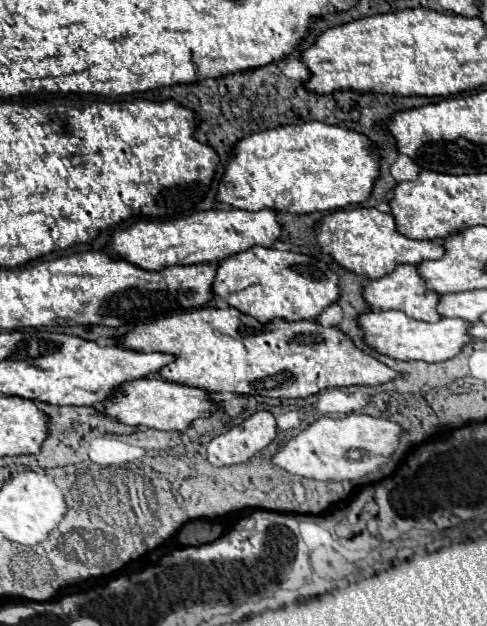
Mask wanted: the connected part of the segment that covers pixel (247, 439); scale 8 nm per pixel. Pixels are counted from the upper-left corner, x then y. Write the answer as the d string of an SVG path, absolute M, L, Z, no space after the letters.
M261 409L255 411L241 425L213 437L207 443L207 459L211 465L235 465L245 463L255 453L265 449L277 435L277 425L273 413Z

